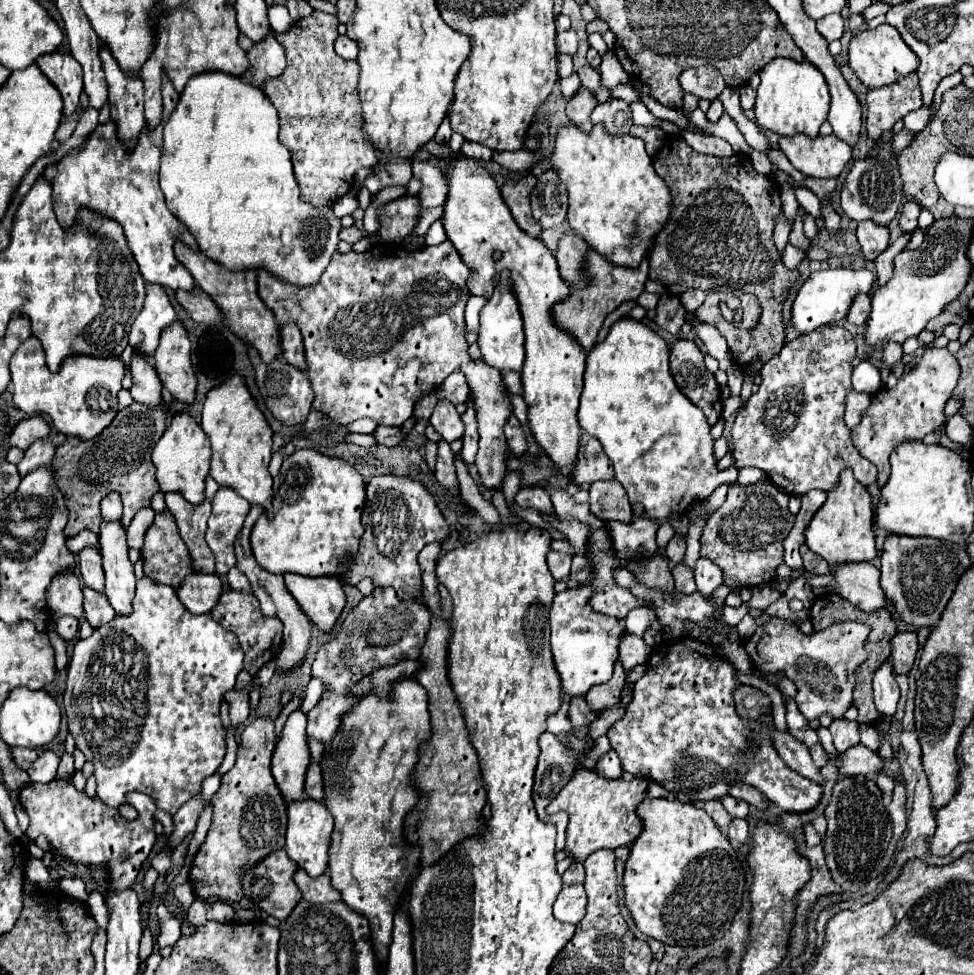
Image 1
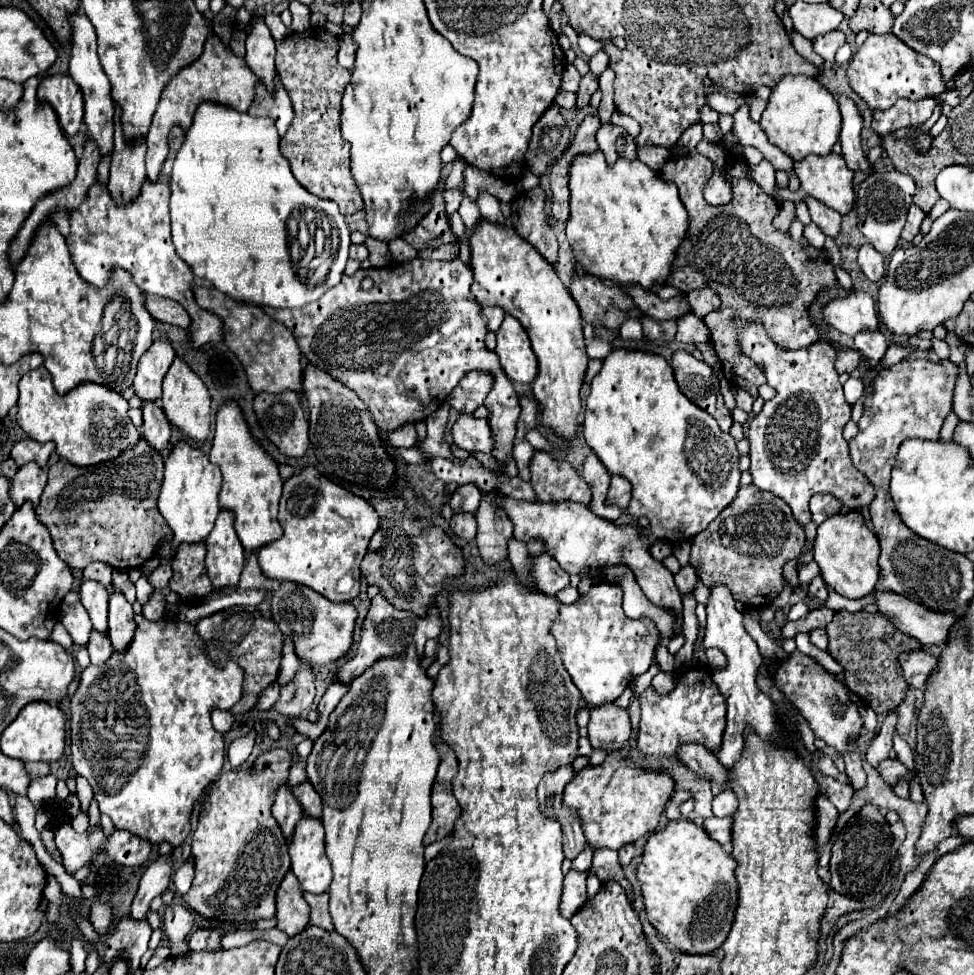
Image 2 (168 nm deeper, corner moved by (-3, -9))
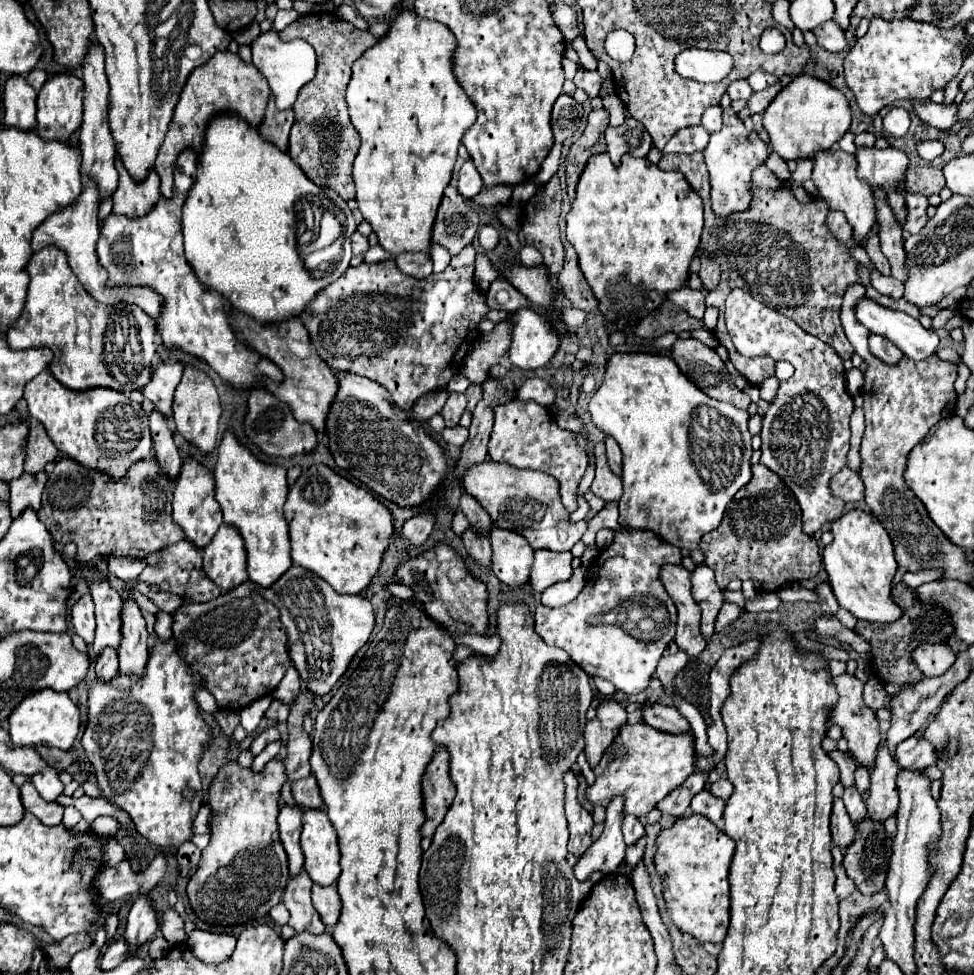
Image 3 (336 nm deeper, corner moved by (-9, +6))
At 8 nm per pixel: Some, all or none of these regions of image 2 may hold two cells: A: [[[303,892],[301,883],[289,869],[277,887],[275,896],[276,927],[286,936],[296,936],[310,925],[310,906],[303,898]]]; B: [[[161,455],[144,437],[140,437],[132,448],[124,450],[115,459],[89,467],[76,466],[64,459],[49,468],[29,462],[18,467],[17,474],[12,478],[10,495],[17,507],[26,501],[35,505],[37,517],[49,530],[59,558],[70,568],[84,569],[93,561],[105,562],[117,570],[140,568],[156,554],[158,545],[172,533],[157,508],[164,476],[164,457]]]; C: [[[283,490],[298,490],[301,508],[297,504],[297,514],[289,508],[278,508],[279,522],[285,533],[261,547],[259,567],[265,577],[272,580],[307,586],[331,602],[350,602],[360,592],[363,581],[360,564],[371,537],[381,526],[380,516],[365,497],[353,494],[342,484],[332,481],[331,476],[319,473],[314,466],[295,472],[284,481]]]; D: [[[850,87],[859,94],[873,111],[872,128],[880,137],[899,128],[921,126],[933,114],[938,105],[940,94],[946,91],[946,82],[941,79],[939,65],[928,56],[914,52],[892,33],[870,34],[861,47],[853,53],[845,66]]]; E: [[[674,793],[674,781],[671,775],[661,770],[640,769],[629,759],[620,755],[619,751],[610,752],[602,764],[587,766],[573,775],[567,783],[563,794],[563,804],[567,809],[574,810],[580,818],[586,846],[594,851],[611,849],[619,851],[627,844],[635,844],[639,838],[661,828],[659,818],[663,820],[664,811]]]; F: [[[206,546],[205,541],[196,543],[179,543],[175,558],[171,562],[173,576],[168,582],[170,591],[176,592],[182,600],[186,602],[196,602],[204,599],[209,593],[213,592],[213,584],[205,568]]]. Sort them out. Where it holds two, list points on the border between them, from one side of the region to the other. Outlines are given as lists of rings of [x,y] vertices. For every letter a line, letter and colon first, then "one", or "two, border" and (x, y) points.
A: one
B: two, border (47, 468), (47, 481), (39, 496), (38, 504), (35, 506)
C: one
D: two, border (938, 98), (900, 97), (886, 109), (873, 111)
E: one
F: one

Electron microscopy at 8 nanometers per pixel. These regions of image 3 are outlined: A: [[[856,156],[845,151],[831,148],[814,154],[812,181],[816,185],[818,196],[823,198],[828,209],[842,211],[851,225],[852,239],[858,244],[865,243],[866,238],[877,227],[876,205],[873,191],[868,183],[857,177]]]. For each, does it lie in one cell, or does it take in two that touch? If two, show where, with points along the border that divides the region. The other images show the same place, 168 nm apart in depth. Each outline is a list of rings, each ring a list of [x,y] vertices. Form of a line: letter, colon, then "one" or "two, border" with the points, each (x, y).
A: one

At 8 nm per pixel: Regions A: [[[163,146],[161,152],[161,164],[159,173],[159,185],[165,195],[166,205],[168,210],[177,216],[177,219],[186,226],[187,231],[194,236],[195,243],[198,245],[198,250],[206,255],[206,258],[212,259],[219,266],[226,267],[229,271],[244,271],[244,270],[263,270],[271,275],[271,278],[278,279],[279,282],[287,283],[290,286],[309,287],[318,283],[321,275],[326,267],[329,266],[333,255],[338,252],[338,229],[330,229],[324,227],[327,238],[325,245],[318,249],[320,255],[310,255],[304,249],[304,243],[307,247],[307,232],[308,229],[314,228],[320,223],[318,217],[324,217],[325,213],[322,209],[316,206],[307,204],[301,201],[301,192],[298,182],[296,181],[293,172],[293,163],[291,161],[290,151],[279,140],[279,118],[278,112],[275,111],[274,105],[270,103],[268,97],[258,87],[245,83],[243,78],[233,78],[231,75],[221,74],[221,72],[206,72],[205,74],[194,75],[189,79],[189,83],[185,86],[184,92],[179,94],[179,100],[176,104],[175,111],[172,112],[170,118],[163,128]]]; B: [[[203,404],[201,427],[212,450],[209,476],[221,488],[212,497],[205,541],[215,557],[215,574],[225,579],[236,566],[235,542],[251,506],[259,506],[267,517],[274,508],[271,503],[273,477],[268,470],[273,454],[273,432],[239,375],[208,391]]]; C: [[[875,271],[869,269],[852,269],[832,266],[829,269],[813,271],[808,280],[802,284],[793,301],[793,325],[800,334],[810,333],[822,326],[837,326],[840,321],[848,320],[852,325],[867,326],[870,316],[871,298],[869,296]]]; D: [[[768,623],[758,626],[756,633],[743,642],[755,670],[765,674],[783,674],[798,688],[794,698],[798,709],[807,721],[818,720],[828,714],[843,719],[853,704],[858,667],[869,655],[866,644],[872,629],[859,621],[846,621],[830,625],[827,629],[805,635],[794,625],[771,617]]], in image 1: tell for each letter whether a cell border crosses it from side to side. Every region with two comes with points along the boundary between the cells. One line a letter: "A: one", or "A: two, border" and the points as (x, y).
A: one
B: two, border (220, 487), (226, 486), (232, 489), (251, 505)
C: two, border (868, 294), (861, 293), (855, 298), (849, 307), (847, 318)
D: one

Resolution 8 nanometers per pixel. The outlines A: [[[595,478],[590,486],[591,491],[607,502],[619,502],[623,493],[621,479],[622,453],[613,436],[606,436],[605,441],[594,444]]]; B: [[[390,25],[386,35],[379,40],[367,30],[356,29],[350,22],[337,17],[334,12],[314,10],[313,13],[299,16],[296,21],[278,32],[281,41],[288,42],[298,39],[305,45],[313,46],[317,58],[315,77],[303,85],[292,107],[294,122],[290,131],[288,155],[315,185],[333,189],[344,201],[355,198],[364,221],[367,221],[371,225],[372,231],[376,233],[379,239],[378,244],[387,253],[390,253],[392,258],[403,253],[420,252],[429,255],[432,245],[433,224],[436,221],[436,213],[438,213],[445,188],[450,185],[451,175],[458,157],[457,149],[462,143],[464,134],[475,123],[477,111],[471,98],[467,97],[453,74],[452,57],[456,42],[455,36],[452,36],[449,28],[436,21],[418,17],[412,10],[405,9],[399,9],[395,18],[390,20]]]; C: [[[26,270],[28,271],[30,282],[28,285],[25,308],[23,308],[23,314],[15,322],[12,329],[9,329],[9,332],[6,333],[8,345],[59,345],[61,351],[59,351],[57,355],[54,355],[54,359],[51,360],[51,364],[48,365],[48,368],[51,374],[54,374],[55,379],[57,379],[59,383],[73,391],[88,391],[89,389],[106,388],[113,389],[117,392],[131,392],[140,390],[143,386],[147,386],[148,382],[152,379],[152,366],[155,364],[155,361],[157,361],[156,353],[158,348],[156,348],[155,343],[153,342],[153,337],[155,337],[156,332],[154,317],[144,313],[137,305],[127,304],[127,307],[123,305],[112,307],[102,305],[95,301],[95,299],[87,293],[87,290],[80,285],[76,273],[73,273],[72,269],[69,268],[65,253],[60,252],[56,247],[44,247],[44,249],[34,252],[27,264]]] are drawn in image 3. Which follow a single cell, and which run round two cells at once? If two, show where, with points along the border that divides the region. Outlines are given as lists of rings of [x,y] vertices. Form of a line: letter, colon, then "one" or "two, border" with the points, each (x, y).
A: two, border (604, 441), (606, 462), (610, 470), (620, 476)
B: two, border (379, 42), (354, 62), (345, 89), (348, 115), (359, 135), (351, 172), (355, 197)
C: one

